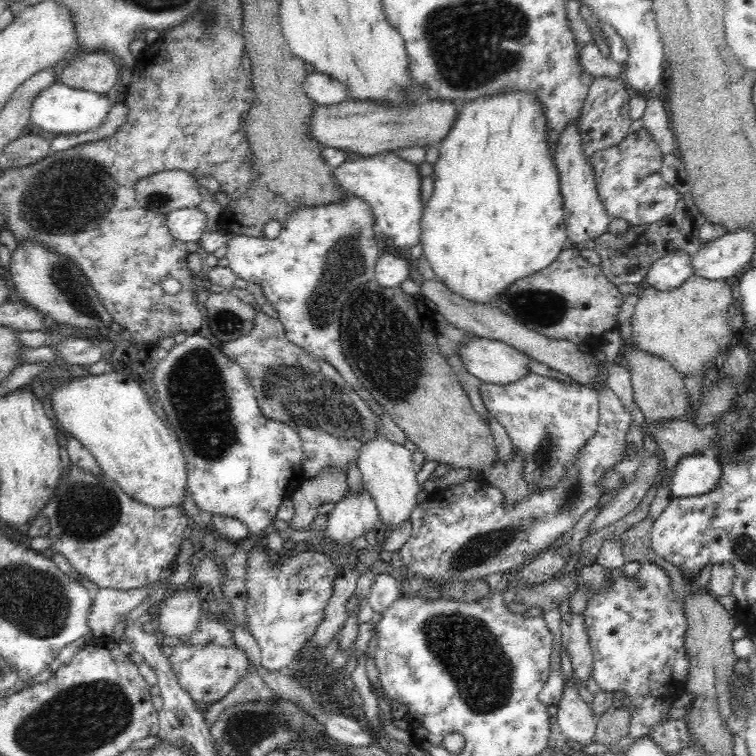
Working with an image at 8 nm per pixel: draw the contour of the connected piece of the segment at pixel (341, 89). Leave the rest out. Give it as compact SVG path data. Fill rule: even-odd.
M318 71L305 78L304 90L314 104L324 107L352 100L346 86L329 75Z

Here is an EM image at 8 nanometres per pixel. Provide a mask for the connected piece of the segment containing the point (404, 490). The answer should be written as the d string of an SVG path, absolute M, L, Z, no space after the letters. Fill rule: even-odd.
M379 432L378 438L366 442L358 453L356 464L361 473L363 490L376 503L378 520L385 525L384 532L392 534L403 522L411 520L413 508L417 505L416 497L421 491L421 485L416 481L417 470L412 452L404 446L389 442Z

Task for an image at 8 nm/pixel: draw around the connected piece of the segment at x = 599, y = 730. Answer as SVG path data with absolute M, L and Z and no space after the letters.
M611 708L597 718L595 734L592 743L622 746L629 738L631 714L623 709Z

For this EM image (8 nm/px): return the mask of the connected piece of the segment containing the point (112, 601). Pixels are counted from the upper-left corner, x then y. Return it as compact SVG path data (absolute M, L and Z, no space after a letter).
M158 584L128 590L99 589L98 593L93 594L92 608L87 618L91 634L94 637L110 637L120 618L150 598L154 590L158 590Z

